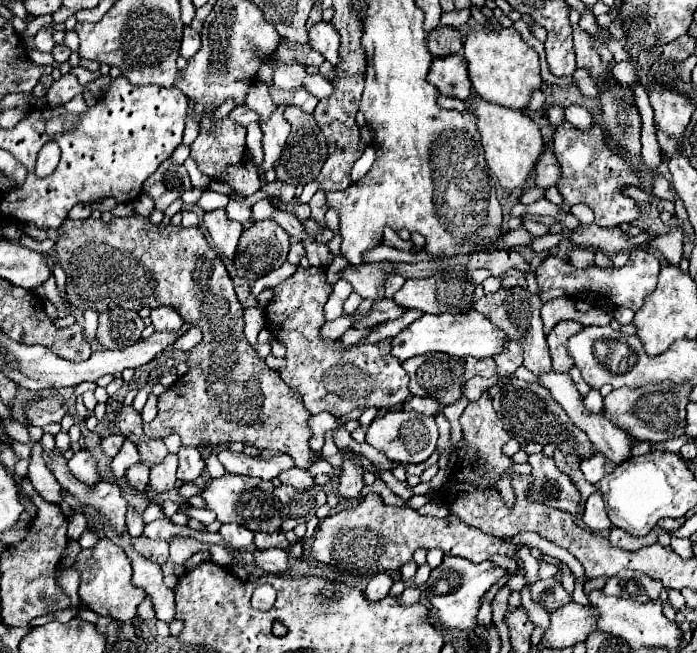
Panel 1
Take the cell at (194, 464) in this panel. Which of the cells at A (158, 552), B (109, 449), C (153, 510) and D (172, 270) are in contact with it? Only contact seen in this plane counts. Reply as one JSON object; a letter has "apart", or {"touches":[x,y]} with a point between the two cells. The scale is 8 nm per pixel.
{"A":"apart","B":"apart","C":"apart","D":{"touches":[197,448]}}

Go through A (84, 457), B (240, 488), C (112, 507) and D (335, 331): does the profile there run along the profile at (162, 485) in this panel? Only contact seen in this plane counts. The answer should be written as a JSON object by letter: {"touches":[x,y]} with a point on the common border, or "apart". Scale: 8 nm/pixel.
{"A":"apart","B":"apart","C":"apart","D":"apart"}

